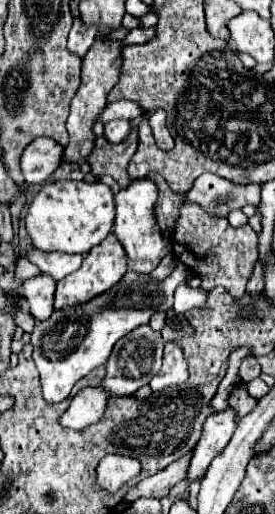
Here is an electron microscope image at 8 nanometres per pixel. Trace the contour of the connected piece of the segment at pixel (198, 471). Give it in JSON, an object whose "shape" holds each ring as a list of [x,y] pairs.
{"shape":[[[228,408],[224,412],[210,416],[204,422],[202,438],[192,452],[192,460],[190,460],[190,466],[186,472],[186,482],[200,480],[206,474],[212,458],[220,454],[220,450],[226,446],[226,442],[230,442],[234,430],[236,430],[234,410],[228,410]]]}

